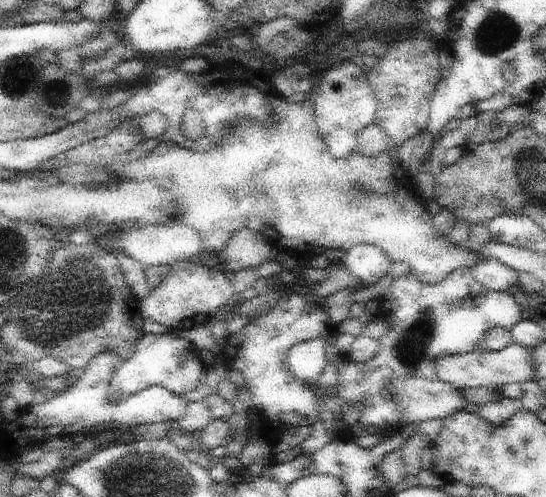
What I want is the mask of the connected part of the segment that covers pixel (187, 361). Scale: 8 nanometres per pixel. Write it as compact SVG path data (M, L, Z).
M150 328L138 341L134 354L116 369L111 378L108 393L110 399L122 400L151 386L163 386L175 395L185 395L187 391L193 391L199 385L205 384L207 372L210 370L198 355L198 349L193 343L182 338L179 333Z

